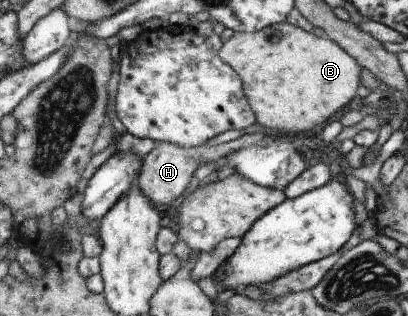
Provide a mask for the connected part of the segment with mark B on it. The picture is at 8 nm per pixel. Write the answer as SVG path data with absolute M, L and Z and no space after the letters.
M291 23L275 24L258 32L236 32L220 49L225 63L233 66L244 82L244 92L248 96L256 121L262 127L278 131L279 136L292 136L301 131L310 131L317 125L327 123L337 111L345 109L357 95L362 85L362 67L346 49L331 38L317 37Z

